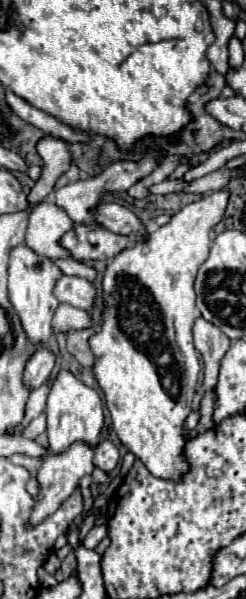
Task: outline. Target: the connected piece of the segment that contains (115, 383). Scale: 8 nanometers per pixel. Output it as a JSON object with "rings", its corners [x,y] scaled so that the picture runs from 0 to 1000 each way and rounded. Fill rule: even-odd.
{"rings":[[[894,316],[854,326],[829,326],[821,336],[740,346],[715,359],[699,359],[683,376],[602,389],[593,402],[545,406],[537,412],[480,422],[431,442],[415,462],[415,503],[423,503],[415,546],[358,569],[366,586],[390,599],[374,613],[382,629],[407,649],[423,653],[431,679],[455,696],[455,713],[488,740],[520,753],[537,753],[618,793],[650,800],[724,803],[772,783],[748,766],[756,726],[740,723],[740,706],[780,686],[780,663],[813,623],[813,603],[780,576],[780,543],[797,536],[789,466],[805,446],[846,432],[862,402],[854,386],[911,362],[919,342],[927,342],[927,319]],[[602,583],[634,583],[634,603],[659,603],[659,626],[642,609],[626,606],[626,593],[610,593]]]}

